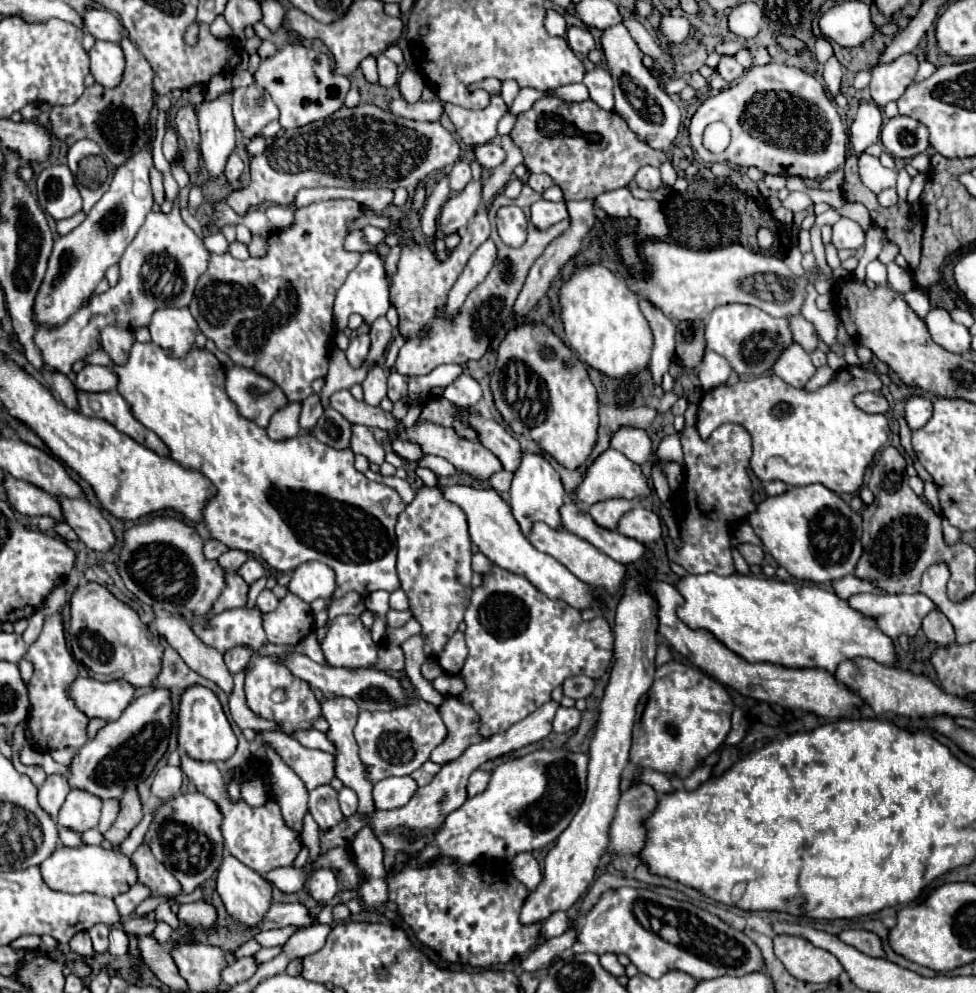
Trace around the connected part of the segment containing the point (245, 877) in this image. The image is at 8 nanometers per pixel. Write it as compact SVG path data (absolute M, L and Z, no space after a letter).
M230 854L224 856L224 862L218 870L218 888L216 890L224 902L226 912L246 928L254 928L272 906L272 884L264 876L256 874L254 870L250 870L248 866L244 866Z

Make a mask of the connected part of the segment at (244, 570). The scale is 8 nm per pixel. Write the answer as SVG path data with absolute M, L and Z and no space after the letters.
M250 556L250 558L244 562L244 566L240 566L238 574L240 574L248 584L252 584L254 580L266 576L266 568L264 568L264 564L262 564L260 560L256 560L256 558Z

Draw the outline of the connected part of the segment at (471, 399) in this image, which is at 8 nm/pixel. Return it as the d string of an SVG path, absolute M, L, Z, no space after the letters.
M464 372L450 386L444 388L442 396L456 406L474 406L482 398L482 388L478 380Z

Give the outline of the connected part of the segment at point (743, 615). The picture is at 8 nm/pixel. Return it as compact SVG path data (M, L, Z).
M708 572L700 576L688 574L676 584L676 588L684 596L684 604L678 608L678 616L690 628L710 630L722 644L726 644L726 648L748 662L770 662L784 668L822 668L830 674L836 672L840 662L858 656L872 656L872 660L884 666L898 662L894 640L878 628L874 618L860 614L838 594L816 584L796 584L778 578L758 578L752 574L718 576L714 572Z

